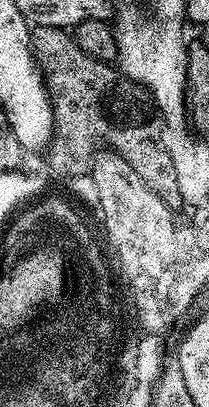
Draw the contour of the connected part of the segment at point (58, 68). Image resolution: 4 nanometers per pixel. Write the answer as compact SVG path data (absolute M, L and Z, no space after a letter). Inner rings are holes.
M36 26L32 34L33 54L41 65L55 117L53 138L47 149L54 174L67 178L85 174L85 124L89 124L89 132L93 132L97 140L109 140L107 149L115 150L118 156L132 164L143 182L157 188L155 194L161 192L159 198L163 198L168 208L180 209L183 201L175 162L171 162L169 152L161 152L161 148L153 144L153 136L157 136L153 113L157 111L157 105L149 91L127 79L112 63L91 58L91 54L79 46L72 31Z

